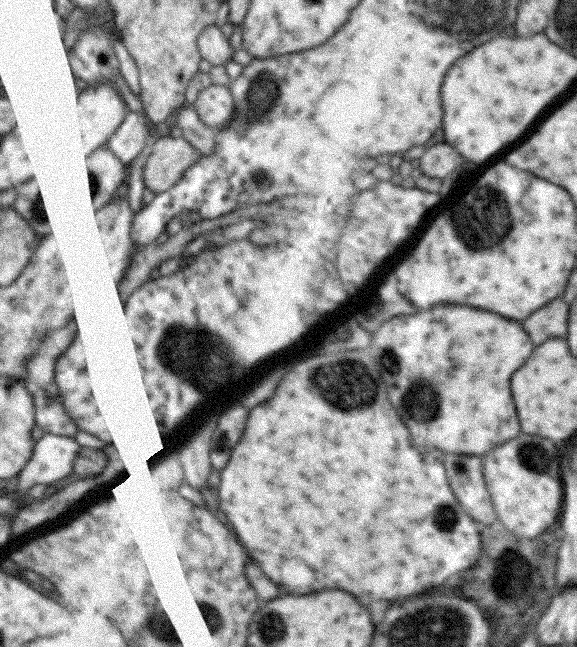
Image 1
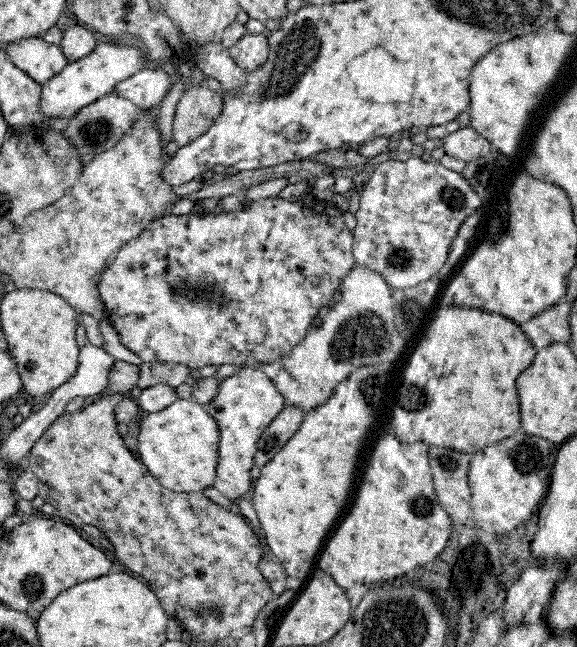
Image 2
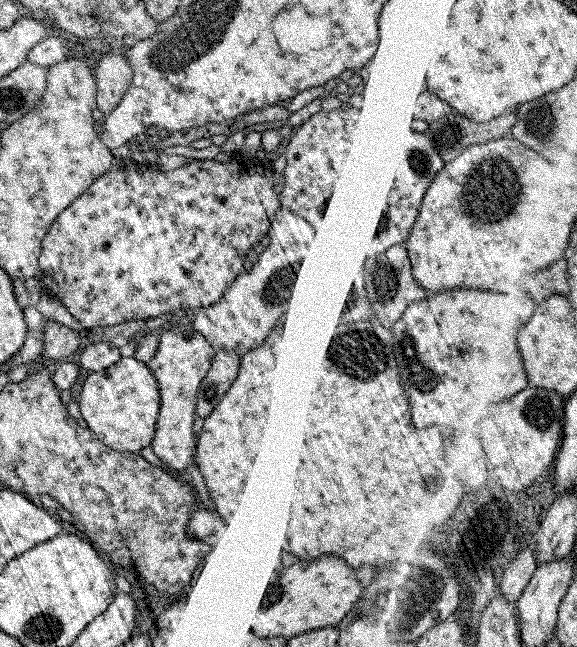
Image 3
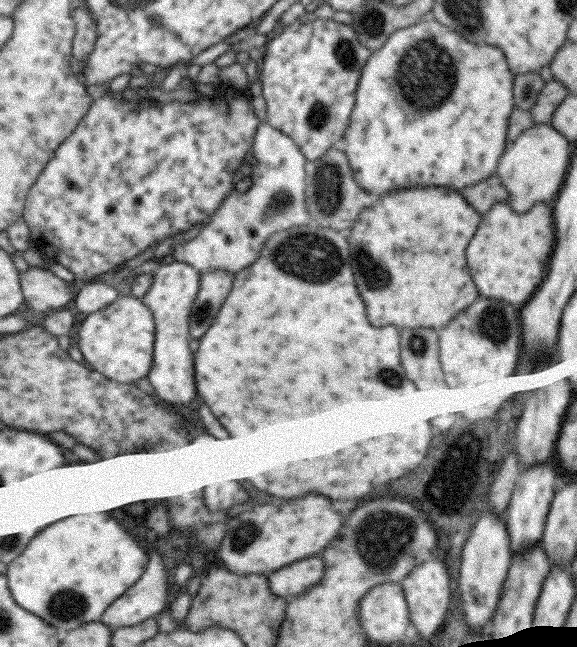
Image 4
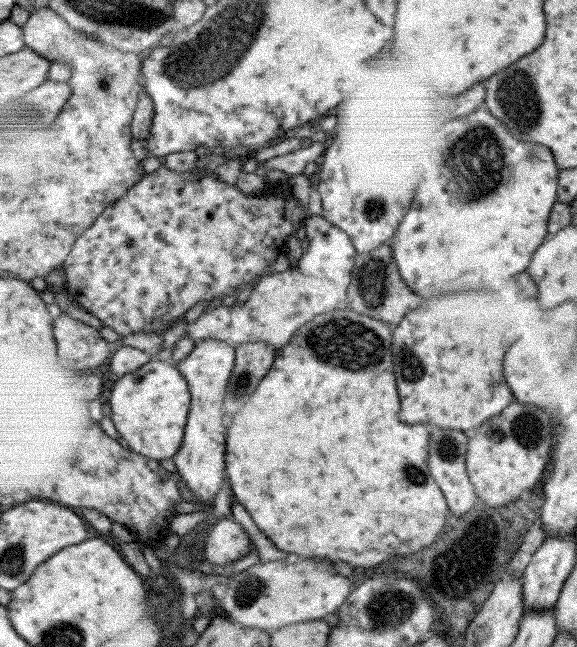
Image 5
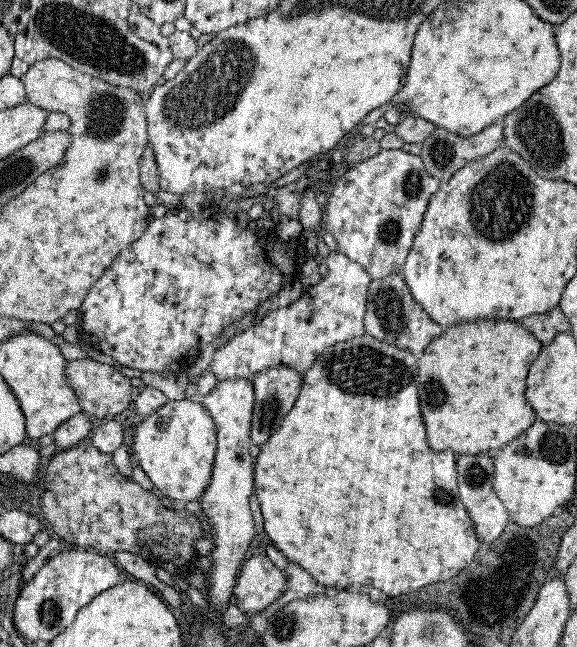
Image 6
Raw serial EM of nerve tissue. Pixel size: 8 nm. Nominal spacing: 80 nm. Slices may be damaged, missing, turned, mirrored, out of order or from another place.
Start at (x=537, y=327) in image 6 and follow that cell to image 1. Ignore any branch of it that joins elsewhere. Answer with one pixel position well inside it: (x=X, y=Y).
(x=549, y=321)

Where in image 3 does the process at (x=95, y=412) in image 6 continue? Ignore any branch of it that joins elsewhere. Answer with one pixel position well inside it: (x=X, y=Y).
(x=60, y=343)

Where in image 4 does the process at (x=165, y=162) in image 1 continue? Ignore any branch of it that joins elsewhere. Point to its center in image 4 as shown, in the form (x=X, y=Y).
(x=85, y=28)

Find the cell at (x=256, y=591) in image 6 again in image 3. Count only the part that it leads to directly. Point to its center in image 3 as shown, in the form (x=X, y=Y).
(x=203, y=525)

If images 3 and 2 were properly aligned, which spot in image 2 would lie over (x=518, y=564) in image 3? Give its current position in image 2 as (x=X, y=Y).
(x=497, y=610)

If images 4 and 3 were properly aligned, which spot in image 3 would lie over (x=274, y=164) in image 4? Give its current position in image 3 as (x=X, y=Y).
(x=287, y=242)

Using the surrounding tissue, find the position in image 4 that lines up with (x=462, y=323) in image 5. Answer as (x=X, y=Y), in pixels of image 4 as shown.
(x=420, y=225)

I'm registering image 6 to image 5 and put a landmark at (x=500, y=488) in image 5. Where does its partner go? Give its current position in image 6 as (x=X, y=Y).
(x=532, y=504)

